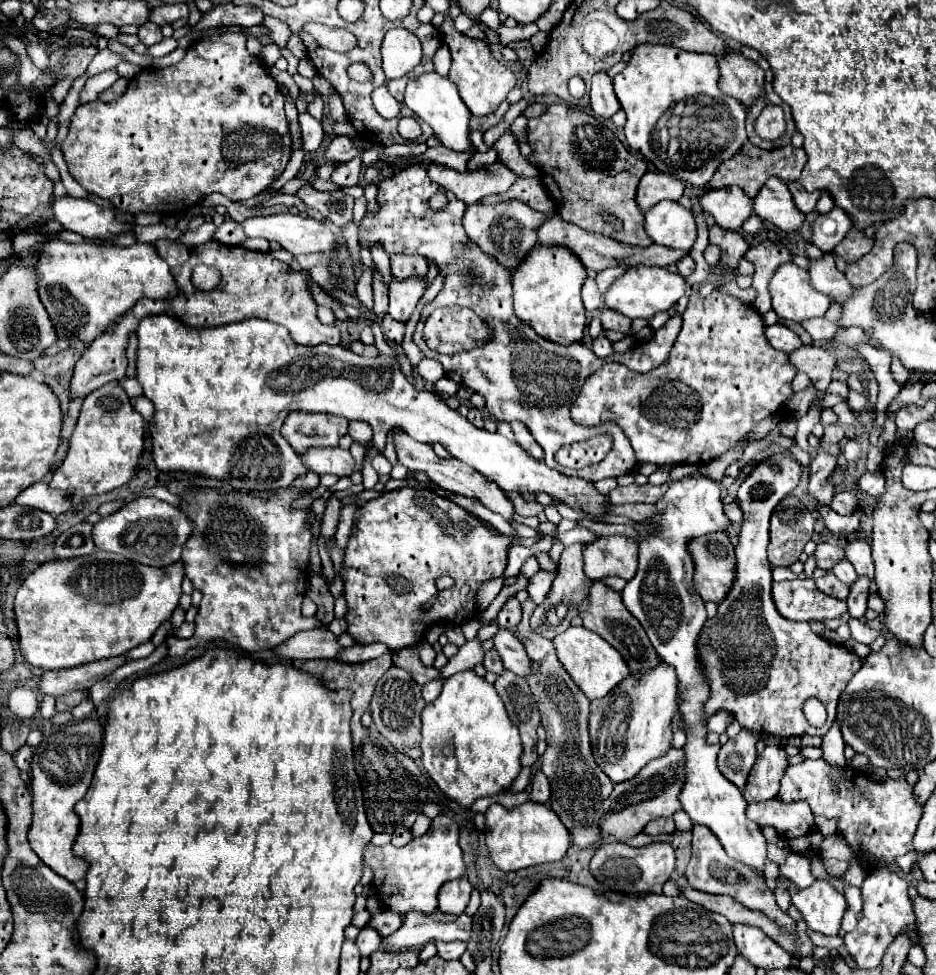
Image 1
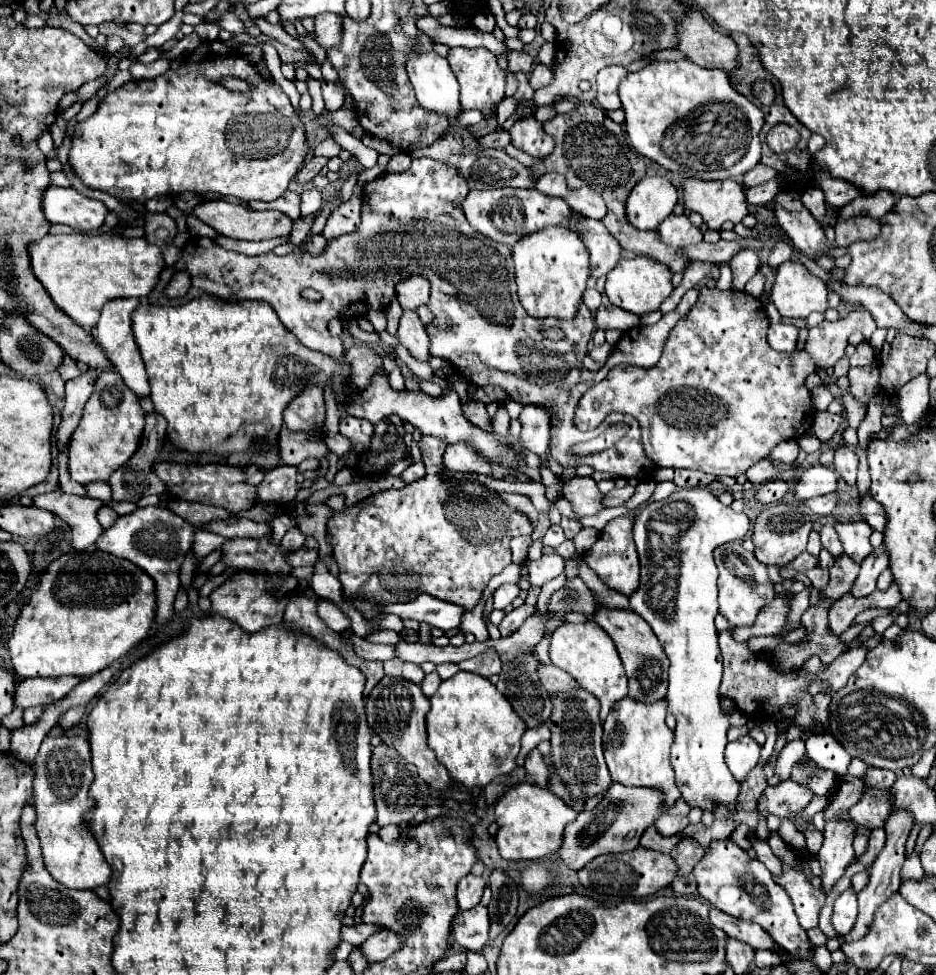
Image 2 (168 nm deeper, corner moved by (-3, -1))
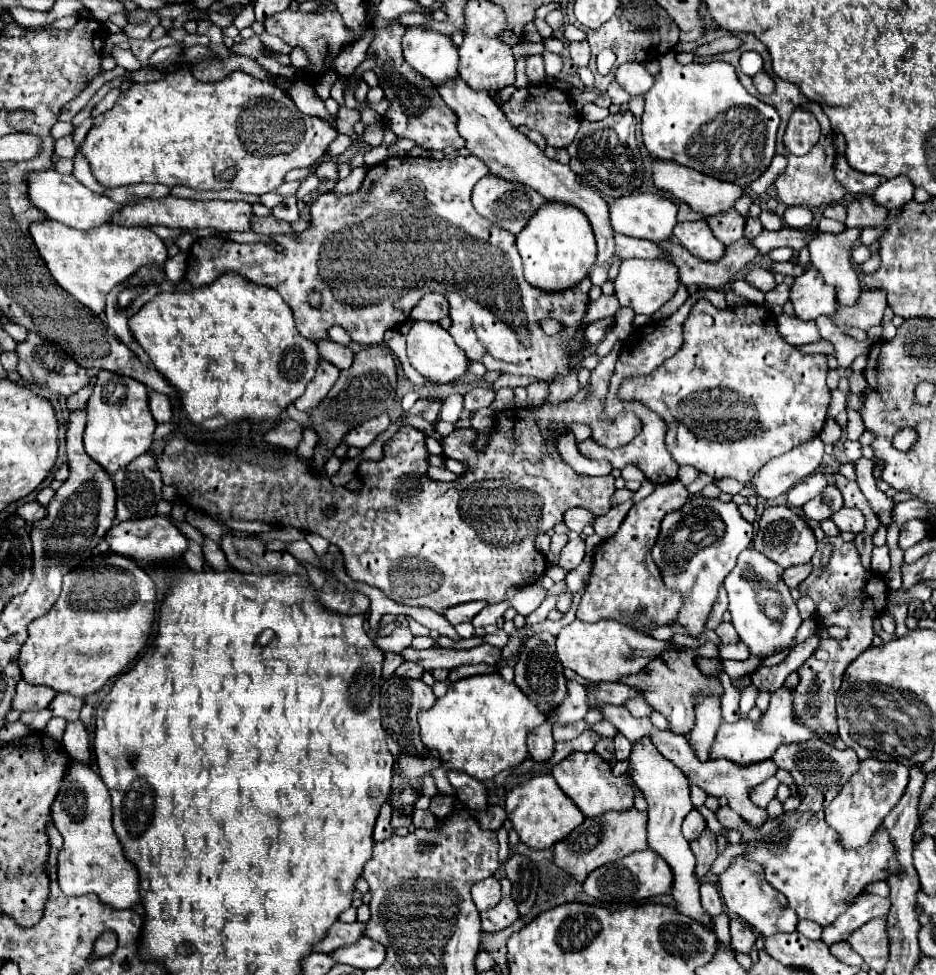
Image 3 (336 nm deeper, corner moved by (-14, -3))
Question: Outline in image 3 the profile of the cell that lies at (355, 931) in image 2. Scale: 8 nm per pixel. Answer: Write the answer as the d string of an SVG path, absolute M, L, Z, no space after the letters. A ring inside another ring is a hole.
M334 923L334 927L330 927L330 931L326 933L326 939L322 939L322 943L314 945L314 951L318 953L332 953L344 945L356 943L362 935L364 935L364 925L362 923Z

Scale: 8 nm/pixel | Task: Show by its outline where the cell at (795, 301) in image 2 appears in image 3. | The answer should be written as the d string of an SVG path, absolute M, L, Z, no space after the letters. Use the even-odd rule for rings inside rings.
M810 267L804 275L794 279L790 289L790 301L794 303L796 317L808 321L820 315L834 315L838 309L834 287L826 285L822 275L814 267Z

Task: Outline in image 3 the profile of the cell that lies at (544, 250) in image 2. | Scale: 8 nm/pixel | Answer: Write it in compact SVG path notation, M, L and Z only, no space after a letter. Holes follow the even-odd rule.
M546 201L546 207L518 233L516 245L524 261L526 281L542 291L566 291L576 287L596 261L596 241L586 215L576 211L574 205L558 201Z

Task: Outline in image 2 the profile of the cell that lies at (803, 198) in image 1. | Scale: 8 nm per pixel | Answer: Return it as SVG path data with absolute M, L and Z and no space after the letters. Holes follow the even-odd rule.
M811 185L803 191L803 197L801 197L803 205L811 211L811 215L821 221L827 213L827 205L825 205L825 199L823 199L823 189L819 185Z

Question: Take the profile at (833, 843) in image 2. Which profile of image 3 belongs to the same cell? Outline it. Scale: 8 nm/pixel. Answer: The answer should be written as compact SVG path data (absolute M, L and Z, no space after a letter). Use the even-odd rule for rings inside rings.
M864 759L858 763L858 771L846 781L846 787L836 795L836 799L824 809L826 821L836 833L840 833L840 843L844 847L862 847L870 841L872 833L882 825L884 817L900 801L908 785L908 767L898 761L878 761Z

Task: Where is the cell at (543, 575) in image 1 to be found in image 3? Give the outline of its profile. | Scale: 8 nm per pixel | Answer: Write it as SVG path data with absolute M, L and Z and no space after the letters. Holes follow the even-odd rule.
M570 533L568 537L570 539L568 539L568 543L566 543L566 547L562 549L562 555L560 555L560 565L564 569L572 571L584 559L584 541L578 533Z

